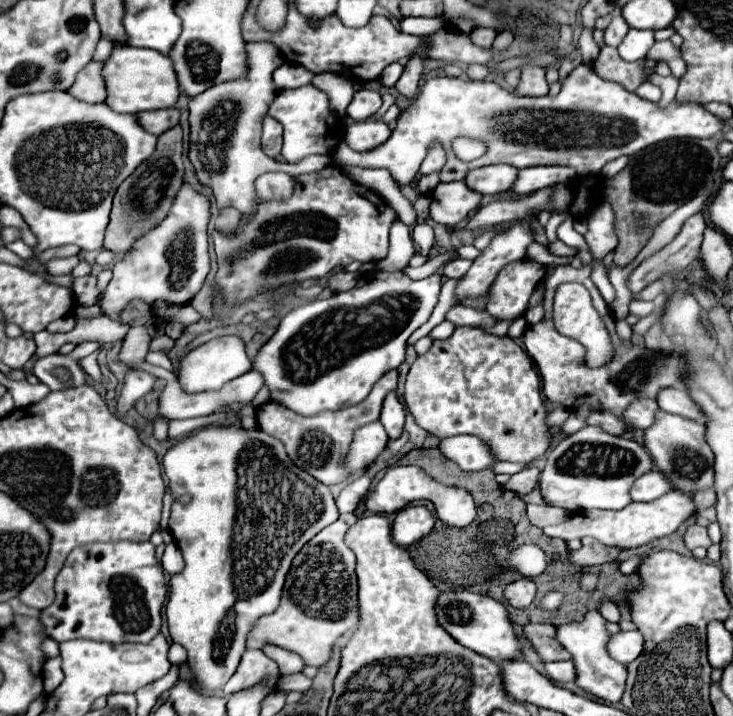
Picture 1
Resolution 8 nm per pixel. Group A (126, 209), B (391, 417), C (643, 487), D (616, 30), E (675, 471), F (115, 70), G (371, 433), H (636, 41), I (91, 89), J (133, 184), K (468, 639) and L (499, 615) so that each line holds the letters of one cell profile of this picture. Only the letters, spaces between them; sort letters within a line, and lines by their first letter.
A J
B
C
D
E
F
G
H
I
K L

